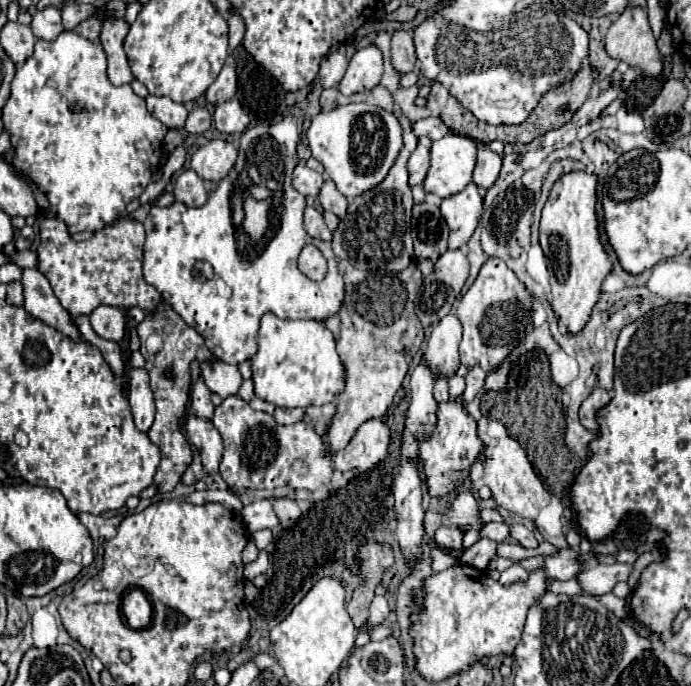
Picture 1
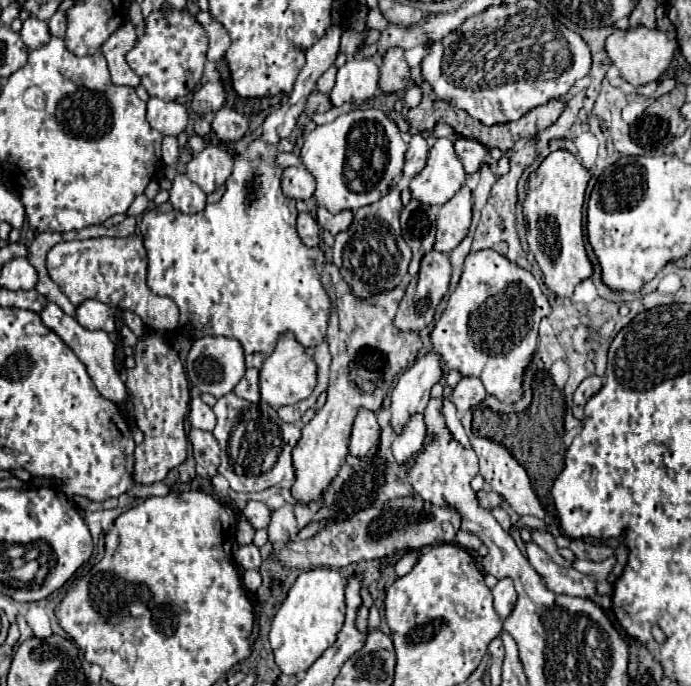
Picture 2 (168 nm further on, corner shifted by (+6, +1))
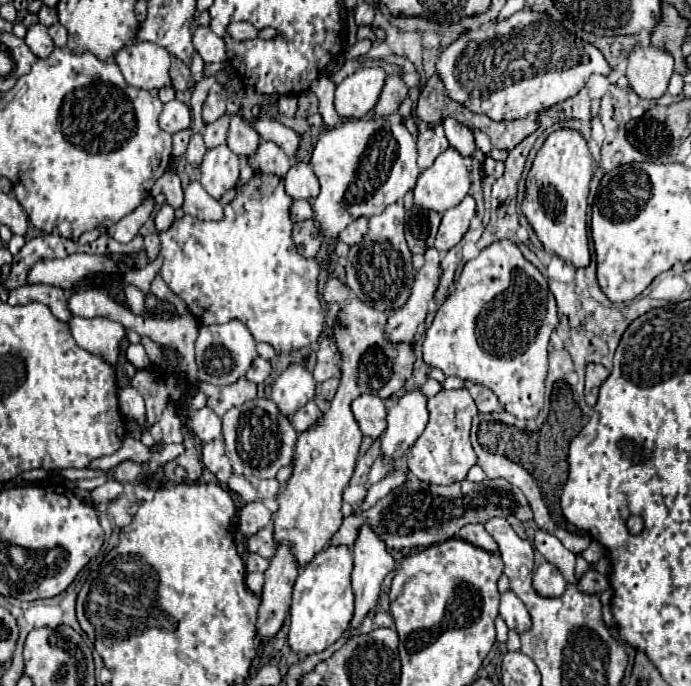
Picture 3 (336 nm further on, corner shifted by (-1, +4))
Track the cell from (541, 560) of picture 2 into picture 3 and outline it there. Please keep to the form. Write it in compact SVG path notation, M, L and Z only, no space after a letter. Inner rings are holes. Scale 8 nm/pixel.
M542 563L534 573L534 589L542 597L558 597L564 593L566 581L552 563Z

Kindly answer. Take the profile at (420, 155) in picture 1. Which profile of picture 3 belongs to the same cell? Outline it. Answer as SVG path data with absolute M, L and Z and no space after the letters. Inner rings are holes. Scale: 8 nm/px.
M426 129L424 133L418 135L418 167L428 169L436 161L436 157L448 147L450 143L444 137L444 133L436 129Z

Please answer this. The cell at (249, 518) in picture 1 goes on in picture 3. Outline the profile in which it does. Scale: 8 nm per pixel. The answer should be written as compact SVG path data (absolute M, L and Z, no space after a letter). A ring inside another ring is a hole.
M260 501L246 503L240 509L240 515L238 515L238 533L240 533L240 539L248 539L256 531L266 527L270 523L270 517L272 517L272 513L264 507L264 503L260 503Z

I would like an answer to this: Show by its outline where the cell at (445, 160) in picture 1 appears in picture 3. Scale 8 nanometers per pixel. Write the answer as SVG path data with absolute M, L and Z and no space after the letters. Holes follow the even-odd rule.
M446 149L432 167L420 173L414 187L414 203L444 213L456 207L470 189L470 171L456 149Z

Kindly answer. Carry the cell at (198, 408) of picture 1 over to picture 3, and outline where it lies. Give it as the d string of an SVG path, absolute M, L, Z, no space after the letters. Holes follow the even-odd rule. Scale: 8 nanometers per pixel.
M202 407L190 415L190 427L202 443L210 443L210 441L222 437L220 423L222 423L220 417L214 411L210 411L208 407Z

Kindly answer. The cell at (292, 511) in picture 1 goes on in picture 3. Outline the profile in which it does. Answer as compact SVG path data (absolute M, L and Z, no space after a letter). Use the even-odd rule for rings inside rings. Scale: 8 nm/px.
M278 545L276 555L270 559L270 567L264 573L266 583L262 591L262 603L258 609L256 633L262 643L268 643L284 625L290 609L294 579L298 577L298 563L288 545Z

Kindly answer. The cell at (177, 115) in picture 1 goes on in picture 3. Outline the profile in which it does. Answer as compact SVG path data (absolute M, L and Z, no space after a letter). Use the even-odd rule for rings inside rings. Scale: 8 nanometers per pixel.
M178 99L164 105L164 109L160 113L160 127L164 131L178 133L178 131L188 129L190 123L192 123L192 119L190 119L190 107L188 105L184 105Z

